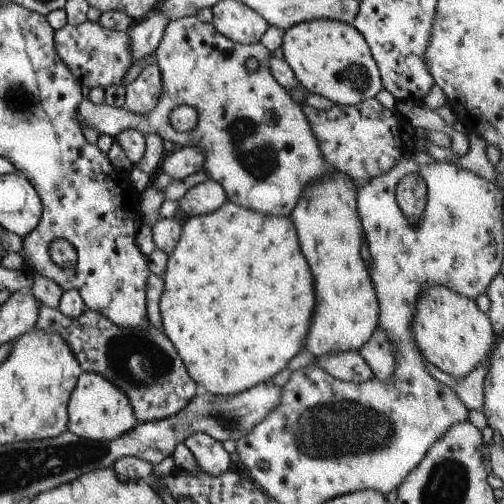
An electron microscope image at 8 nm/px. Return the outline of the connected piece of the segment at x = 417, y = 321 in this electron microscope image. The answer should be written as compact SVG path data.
M429 285L418 294L410 320L410 328L416 347L427 361L455 380L461 380L470 370L473 370L475 365L481 365L481 360L487 357L496 342L488 316L475 306L474 300L449 290L443 285Z

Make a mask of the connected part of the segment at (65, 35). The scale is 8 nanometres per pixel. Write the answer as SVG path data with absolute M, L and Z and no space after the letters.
M83 21L77 26L65 23L53 33L57 56L67 66L73 78L85 88L105 88L111 84L121 85L125 71L131 66L128 34L103 28L98 22Z

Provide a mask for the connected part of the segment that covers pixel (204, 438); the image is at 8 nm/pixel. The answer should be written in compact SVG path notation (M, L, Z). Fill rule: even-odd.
M193 433L187 435L182 443L195 457L198 470L203 473L216 477L227 470L229 455L221 447L221 442L213 440L205 433Z

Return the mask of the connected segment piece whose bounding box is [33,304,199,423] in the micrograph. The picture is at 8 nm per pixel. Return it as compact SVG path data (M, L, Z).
M40 304L33 328L57 333L68 344L80 370L102 374L130 400L136 420L158 421L177 414L199 391L189 378L171 341L151 326L143 331L123 329L95 311L85 310L74 319Z

